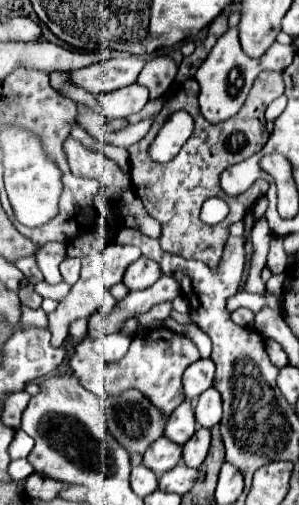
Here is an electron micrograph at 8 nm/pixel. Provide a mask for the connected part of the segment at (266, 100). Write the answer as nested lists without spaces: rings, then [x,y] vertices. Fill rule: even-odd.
[[[261,72],[253,88],[237,112],[237,116],[221,122],[221,124],[209,124],[199,110],[197,96],[199,96],[199,84],[195,78],[185,80],[183,84],[177,86],[175,94],[167,100],[163,110],[159,114],[175,114],[179,110],[185,110],[193,116],[195,120],[195,130],[191,138],[183,144],[179,154],[165,164],[159,164],[151,160],[149,156],[149,146],[151,146],[151,130],[135,144],[129,146],[129,156],[131,156],[131,184],[135,194],[141,198],[143,206],[147,212],[161,224],[161,238],[159,244],[165,252],[191,258],[191,260],[201,260],[209,268],[217,268],[221,262],[221,252],[229,236],[229,226],[233,222],[239,222],[245,218],[245,214],[253,208],[259,196],[263,196],[269,188],[267,182],[255,182],[247,192],[241,196],[225,196],[219,186],[219,176],[225,168],[245,160],[247,156],[255,154],[261,150],[267,142],[267,128],[265,128],[265,108],[283,94],[283,76],[281,72]],[[213,196],[223,196],[223,200],[229,204],[229,216],[217,224],[217,226],[207,226],[199,220],[199,210],[207,198]]]

